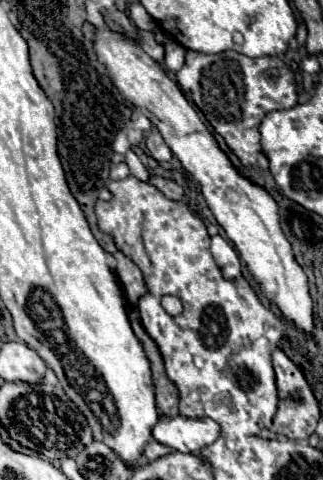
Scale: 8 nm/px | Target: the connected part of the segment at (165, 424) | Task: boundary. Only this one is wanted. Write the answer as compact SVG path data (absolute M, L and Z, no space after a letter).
M183 415L177 417L159 417L151 435L161 445L171 447L181 453L197 453L201 447L211 445L219 437L219 425L209 419L189 419Z

